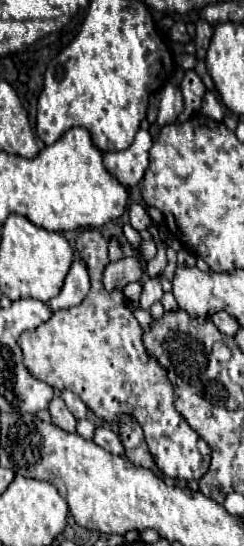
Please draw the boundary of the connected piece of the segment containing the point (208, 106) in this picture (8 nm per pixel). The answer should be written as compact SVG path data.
M207 91L205 97L203 97L201 115L207 115L207 117L211 117L211 119L215 119L215 121L221 121L221 119L223 119L223 107L221 107L219 99L217 99L211 91Z

